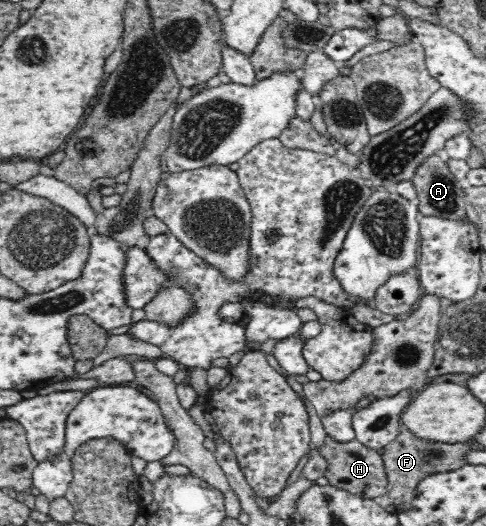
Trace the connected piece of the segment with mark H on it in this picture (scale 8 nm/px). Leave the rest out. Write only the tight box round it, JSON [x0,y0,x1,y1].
[320,436,387,500]

